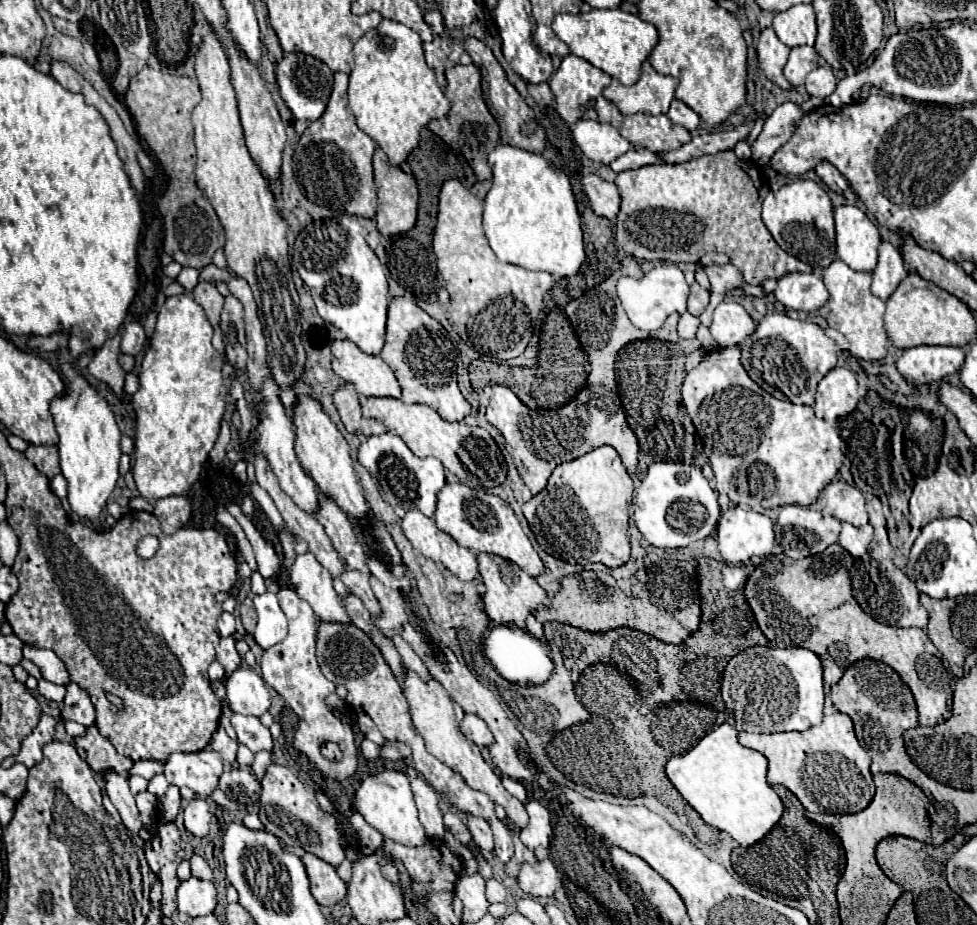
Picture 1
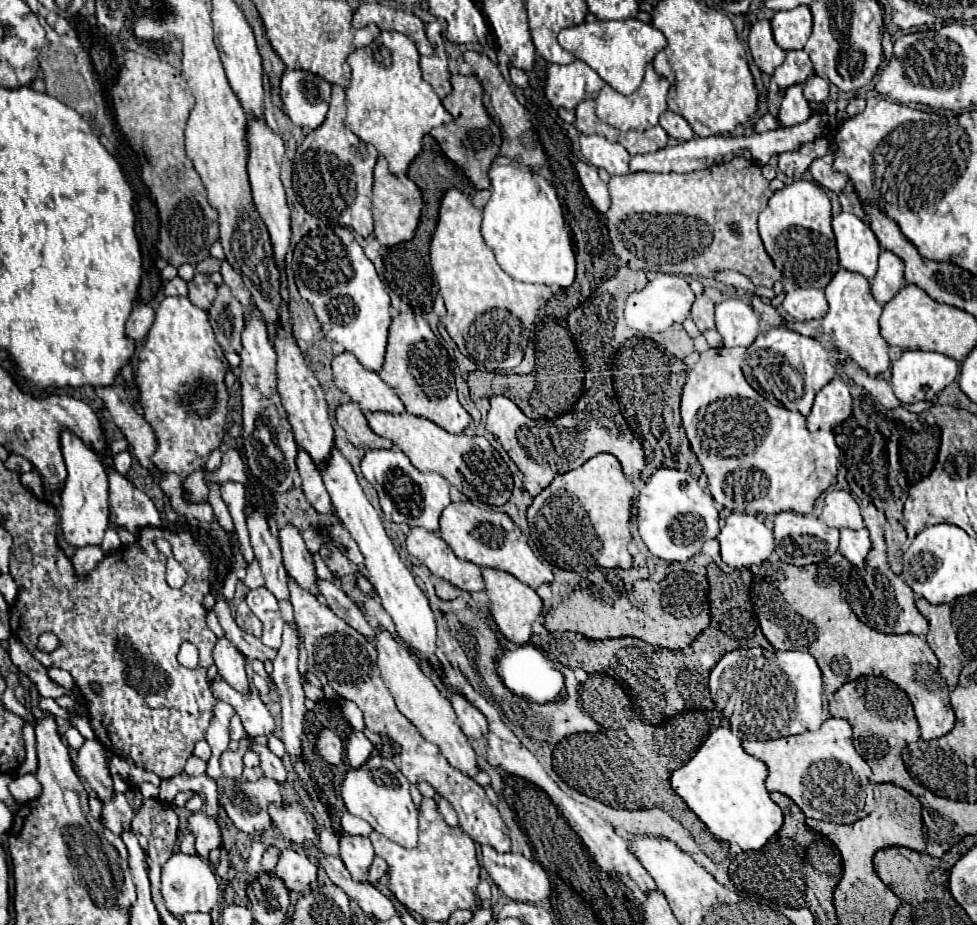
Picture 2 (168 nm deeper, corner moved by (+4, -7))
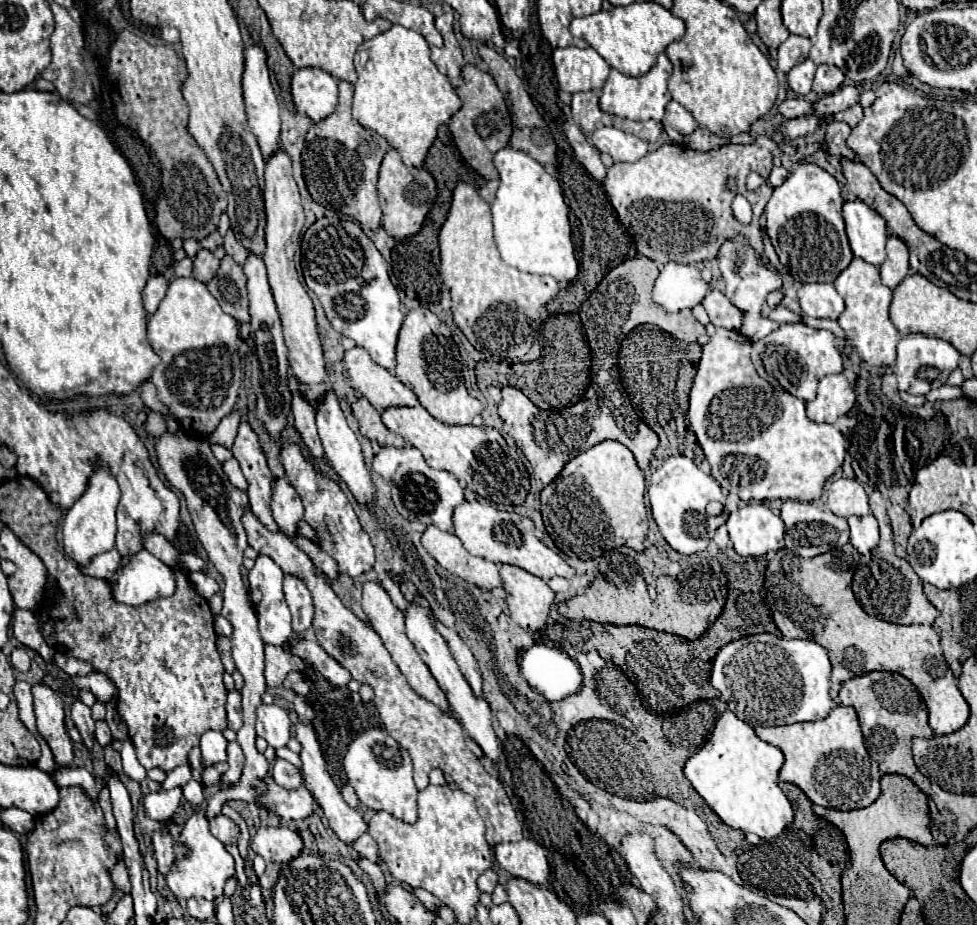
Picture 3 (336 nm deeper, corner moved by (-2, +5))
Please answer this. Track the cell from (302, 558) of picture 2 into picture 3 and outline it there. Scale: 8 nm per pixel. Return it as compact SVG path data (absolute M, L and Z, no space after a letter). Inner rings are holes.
M278 479L272 485L272 513L280 531L288 537L298 535L298 525L304 515L302 501L288 479Z

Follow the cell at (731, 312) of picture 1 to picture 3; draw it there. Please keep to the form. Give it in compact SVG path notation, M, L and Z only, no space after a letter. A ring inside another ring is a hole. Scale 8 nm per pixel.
M734 237L732 241L726 241L722 245L720 247L720 253L718 253L718 263L720 263L722 277L726 281L726 297L744 315L740 333L744 337L748 337L750 341L756 341L756 339L766 337L768 333L772 333L778 327L778 323L776 321L770 321L768 317L762 315L762 305L766 303L766 295L770 291L780 289L780 285L782 285L780 273L776 269L766 269L764 265L760 265L760 261L754 255L754 249L744 241L744 237Z

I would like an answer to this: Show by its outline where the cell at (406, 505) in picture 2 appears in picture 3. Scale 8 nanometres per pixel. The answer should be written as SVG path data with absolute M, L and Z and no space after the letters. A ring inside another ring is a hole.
M382 447L372 461L372 469L392 485L392 501L398 513L406 519L418 519L424 525L434 525L442 531L452 531L452 511L464 503L464 489L448 471L428 467L416 447Z

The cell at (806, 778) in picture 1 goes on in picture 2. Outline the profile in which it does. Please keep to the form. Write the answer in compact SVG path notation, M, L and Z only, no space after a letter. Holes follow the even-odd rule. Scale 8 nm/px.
M830 717L818 731L806 731L776 741L744 741L744 751L768 765L768 792L788 795L806 817L844 825L856 823L868 815L864 809L870 789L868 775L872 771L854 749L848 721Z

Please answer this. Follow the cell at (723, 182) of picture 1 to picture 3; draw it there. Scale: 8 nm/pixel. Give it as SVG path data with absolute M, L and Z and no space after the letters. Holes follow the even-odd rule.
M764 135L756 137L756 143L752 145L726 145L724 149L716 149L712 153L692 153L690 149L668 143L660 145L636 163L614 163L608 169L604 189L618 213L620 223L634 239L638 253L656 263L714 261L724 241L742 235L754 247L762 265L772 269L764 253L760 215L764 213L774 189L764 183L760 189L748 191L746 177L752 169L762 177L768 177L772 171L772 159L778 153L778 145ZM728 179L734 179L738 185L736 193L750 201L754 209L754 227L740 225L732 217L730 203L736 193L726 189Z

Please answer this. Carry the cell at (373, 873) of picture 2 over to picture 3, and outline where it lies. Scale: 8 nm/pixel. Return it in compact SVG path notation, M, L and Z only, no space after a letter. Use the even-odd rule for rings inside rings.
M366 833L364 837L360 837L360 841L356 841L356 845L352 845L352 849L354 849L358 855L366 857L368 861L378 863L378 843L376 843L368 833Z

